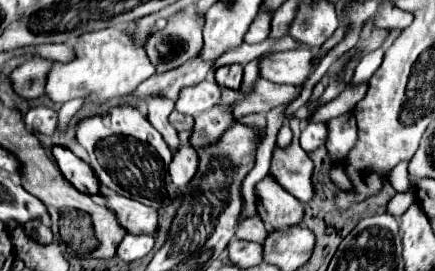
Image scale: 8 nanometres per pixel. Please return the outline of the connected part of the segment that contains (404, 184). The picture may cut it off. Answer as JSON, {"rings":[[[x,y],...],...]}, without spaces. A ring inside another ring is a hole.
{"rings":[[[401,161],[391,173],[389,173],[389,181],[395,187],[395,191],[407,191],[409,189],[409,179],[407,179],[407,161]]]}

